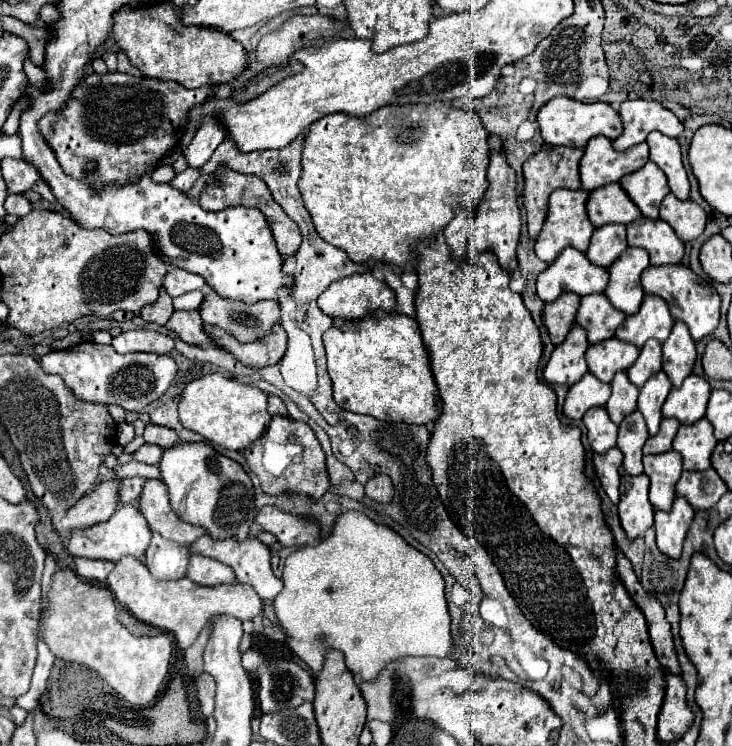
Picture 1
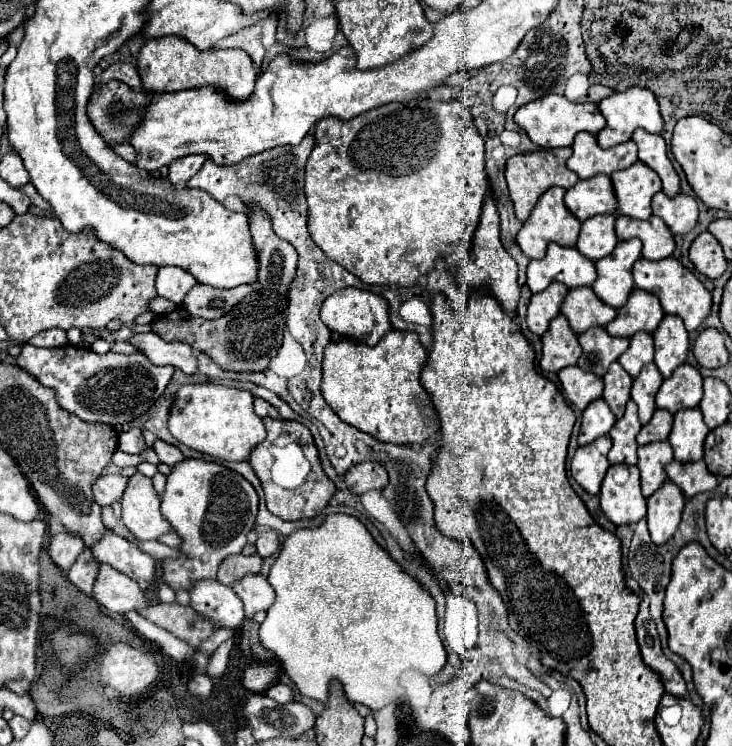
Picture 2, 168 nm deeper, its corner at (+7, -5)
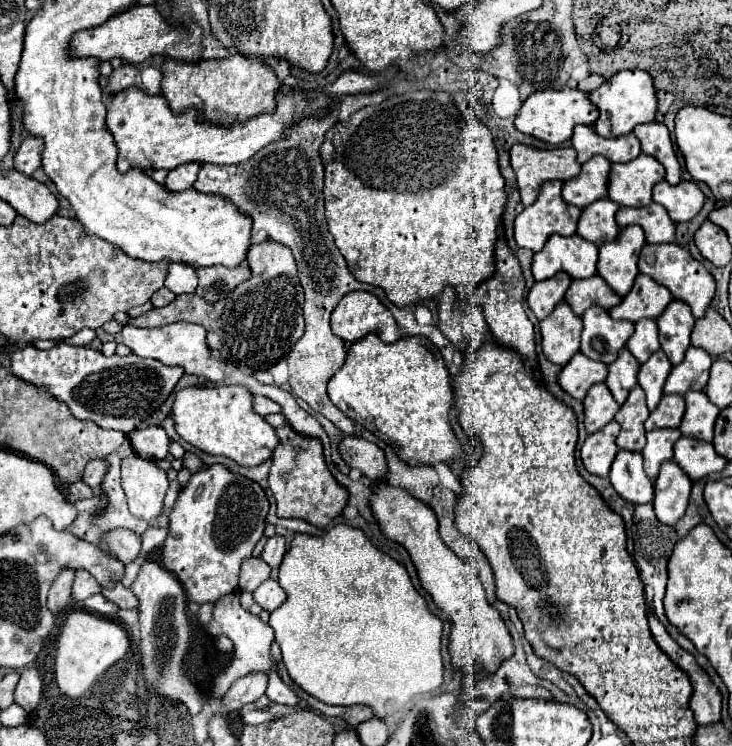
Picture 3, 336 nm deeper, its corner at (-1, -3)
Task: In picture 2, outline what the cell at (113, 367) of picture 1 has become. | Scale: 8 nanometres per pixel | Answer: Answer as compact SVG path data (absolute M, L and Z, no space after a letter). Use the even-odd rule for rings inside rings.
M29 343L21 347L15 365L33 375L41 385L53 389L55 399L63 409L75 413L83 421L97 421L105 425L123 425L147 413L161 397L175 371L171 365L153 365L143 357L143 353L117 355L109 351L107 355L97 355L85 347L65 345L39 349Z

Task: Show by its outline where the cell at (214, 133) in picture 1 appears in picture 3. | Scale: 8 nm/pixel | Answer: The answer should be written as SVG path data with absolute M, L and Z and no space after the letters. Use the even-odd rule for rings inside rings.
M187 163L187 165L179 165L175 171L171 171L165 179L165 187L169 191L183 191L193 187L197 173L201 169L201 163Z

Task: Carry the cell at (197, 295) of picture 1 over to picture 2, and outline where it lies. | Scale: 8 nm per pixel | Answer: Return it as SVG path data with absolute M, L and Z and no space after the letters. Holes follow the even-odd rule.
M155 297L155 299L149 301L149 311L153 311L155 315L165 315L165 313L171 313L171 311L175 311L175 309L177 309L177 307L175 307L171 301L161 299L161 297Z

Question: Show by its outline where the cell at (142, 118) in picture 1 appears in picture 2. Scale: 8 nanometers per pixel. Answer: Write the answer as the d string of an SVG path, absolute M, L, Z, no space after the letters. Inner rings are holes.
M109 81L89 101L89 117L95 129L105 137L105 143L111 139L127 141L141 121L143 105L147 105L151 93L135 91L119 81Z

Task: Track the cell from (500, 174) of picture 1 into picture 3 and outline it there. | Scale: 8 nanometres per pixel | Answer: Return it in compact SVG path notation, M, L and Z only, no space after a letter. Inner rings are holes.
M497 239L495 245L495 273L485 279L473 293L471 301L479 303L485 313L485 321L491 329L491 335L501 343L515 351L519 351L525 357L525 363L537 369L537 357L535 357L535 341L533 341L533 325L523 309L523 291L525 291L525 279L521 273L521 265L515 257L515 253L507 247L505 239Z

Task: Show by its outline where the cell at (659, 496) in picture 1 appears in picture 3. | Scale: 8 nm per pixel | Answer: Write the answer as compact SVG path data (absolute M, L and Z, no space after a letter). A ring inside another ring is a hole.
M663 429L663 431L647 433L643 459L645 459L645 473L649 479L657 479L661 465L673 459L673 445L677 443L679 437L681 435L677 429Z

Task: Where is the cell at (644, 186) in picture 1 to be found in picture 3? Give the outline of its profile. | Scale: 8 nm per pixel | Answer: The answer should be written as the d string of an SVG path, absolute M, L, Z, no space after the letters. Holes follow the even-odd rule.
M645 153L629 163L613 163L609 173L609 199L621 207L647 207L655 183L665 179L663 165Z

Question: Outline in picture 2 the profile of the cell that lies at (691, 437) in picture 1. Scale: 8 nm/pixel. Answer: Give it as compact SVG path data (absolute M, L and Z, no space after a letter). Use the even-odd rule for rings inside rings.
M697 407L681 409L679 413L675 413L675 423L669 435L669 443L675 451L675 459L683 463L703 459L703 443L707 433L709 429Z

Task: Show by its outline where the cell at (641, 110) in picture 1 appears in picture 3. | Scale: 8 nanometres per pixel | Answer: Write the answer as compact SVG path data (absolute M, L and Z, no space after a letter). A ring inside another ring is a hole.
M619 71L619 75L613 75L607 79L599 89L595 89L589 95L591 103L599 109L599 119L593 125L595 131L601 137L621 137L627 135L635 129L639 123L651 123L657 117L657 95L655 95L655 85L651 75L645 71Z

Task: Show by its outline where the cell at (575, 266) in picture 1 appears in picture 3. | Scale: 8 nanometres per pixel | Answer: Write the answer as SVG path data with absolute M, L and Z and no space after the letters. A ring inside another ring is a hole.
M553 235L543 251L533 257L533 277L535 281L543 281L559 271L565 271L571 279L593 277L597 273L597 247L579 235Z

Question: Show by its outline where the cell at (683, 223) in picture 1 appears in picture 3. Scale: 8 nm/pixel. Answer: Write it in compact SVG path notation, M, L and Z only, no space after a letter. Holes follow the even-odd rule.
M661 181L653 187L653 201L663 205L675 223L687 223L701 211L705 197L693 181L681 181L679 185Z

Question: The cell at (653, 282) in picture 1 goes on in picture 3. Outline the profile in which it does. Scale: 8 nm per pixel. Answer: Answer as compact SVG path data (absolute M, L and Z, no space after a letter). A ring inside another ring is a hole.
M647 243L639 257L639 271L657 281L659 285L667 287L673 299L685 301L691 307L695 319L701 319L705 315L709 303L715 297L715 279L711 277L711 273L697 259L693 259L687 249L679 247L677 243L663 243L663 245Z

